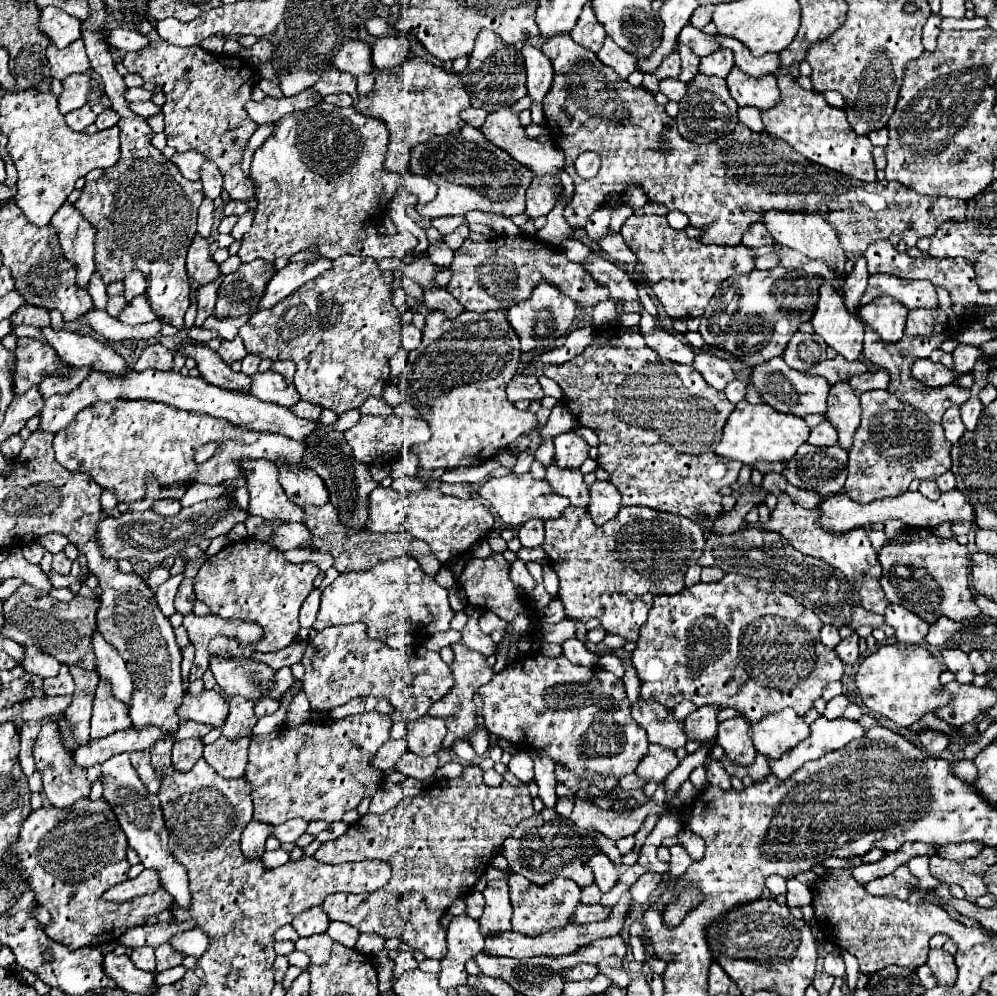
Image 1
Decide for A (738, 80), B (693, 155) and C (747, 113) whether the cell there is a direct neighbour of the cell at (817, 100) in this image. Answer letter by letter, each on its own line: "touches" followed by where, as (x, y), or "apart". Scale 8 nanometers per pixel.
A: touches (779, 96)
B: touches (815, 162)
C: touches (762, 121)

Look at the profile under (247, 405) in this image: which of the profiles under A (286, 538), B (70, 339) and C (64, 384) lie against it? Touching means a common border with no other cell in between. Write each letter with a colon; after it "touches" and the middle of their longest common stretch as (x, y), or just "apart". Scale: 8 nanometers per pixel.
A: apart
B: touches (109, 374)
C: touches (69, 390)

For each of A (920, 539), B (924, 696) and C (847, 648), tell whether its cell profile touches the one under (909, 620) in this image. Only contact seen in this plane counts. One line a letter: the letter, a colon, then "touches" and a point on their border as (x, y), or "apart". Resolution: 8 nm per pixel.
A: touches (912, 612)
B: touches (908, 645)
C: apart

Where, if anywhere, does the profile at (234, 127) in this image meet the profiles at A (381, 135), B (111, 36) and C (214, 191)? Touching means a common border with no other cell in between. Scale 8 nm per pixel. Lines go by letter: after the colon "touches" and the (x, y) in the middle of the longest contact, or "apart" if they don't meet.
A: touches (254, 184)
B: touches (144, 36)
C: touches (218, 170)

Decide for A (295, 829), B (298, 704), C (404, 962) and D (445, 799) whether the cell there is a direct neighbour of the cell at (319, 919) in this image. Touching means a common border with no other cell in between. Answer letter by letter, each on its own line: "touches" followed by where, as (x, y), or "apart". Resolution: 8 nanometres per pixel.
A: apart
B: apart
C: apart
D: touches (324, 912)

